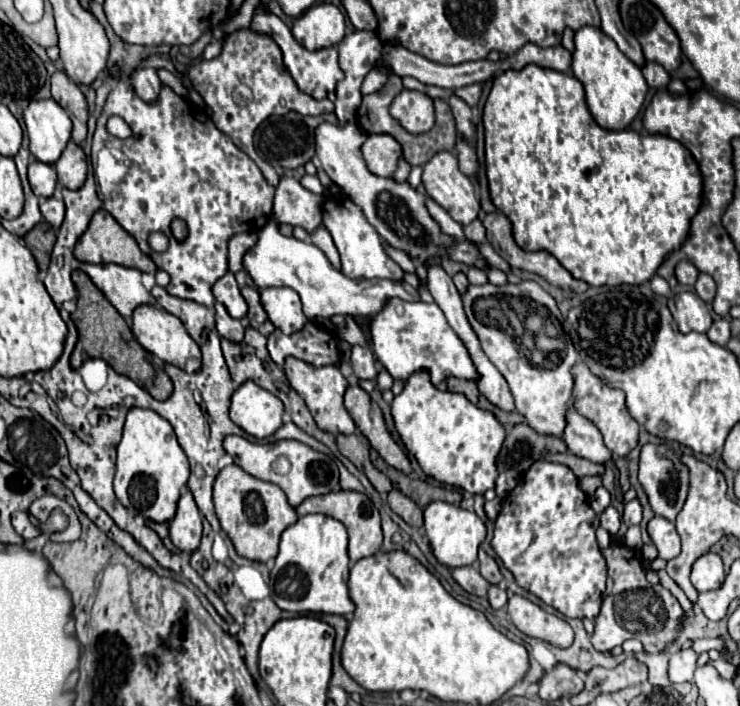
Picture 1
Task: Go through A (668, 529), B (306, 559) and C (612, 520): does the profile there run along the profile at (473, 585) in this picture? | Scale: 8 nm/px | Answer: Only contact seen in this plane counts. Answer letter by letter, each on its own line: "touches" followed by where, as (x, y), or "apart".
A: apart
B: apart
C: apart

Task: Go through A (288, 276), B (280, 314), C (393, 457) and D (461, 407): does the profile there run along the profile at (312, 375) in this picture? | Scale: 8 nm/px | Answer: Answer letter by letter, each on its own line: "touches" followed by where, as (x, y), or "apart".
A: apart
B: apart
C: touches (347, 409)
D: apart

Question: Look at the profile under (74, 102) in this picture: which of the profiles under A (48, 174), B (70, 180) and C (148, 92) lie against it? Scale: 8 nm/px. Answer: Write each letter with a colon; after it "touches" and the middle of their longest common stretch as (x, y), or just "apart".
A: apart
B: touches (75, 143)
C: apart

